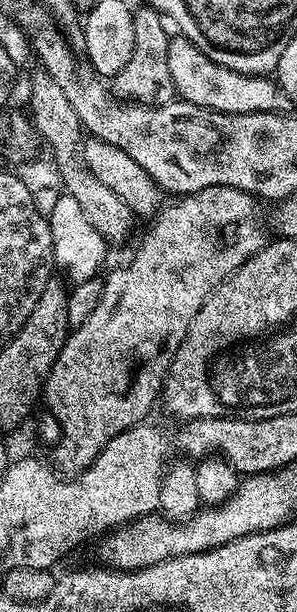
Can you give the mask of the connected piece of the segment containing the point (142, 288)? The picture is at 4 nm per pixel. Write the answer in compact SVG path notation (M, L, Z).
M221 185L220 187L208 187L207 189L202 189L199 191L199 193L192 193L186 196L183 196L181 199L175 200L178 201L175 203L175 205L166 205L163 204L161 208L159 208L158 212L154 214L152 220L149 222L150 225L146 229L146 234L143 235L142 238L138 241L138 246L135 247L134 250L130 253L130 258L127 259L126 262L123 263L123 265L118 265L115 267L114 270L111 271L110 274L105 274L104 280L102 282L102 294L100 295L100 303L96 303L96 311L92 311L92 315L88 315L88 319L84 319L84 323L80 323L74 330L67 336L66 342L64 343L64 347L60 351L60 355L56 359L56 363L50 368L50 374L46 376L46 380L44 382L44 401L46 397L46 405L48 408L49 416L52 416L56 419L56 423L58 424L59 431L61 433L61 436L58 438L56 444L53 446L54 449L54 457L52 456L52 461L55 466L59 470L62 471L77 471L80 469L86 469L88 468L91 463L96 459L96 455L100 455L100 451L102 448L112 440L116 435L120 435L124 431L128 431L132 426L134 425L140 425L143 424L147 420L146 417L150 413L150 408L153 407L155 404L156 406L159 404L160 401L160 394L162 392L162 387L166 383L166 375L170 372L170 364L174 361L174 356L176 355L176 351L178 348L182 346L183 339L186 338L186 332L190 330L190 324L192 323L192 319L198 314L200 311L200 307L202 304L204 304L208 298L210 298L210 293L212 290L216 288L217 285L222 284L223 281L226 280L227 277L232 276L237 269L242 266L249 257L252 255L256 255L258 252L261 251L265 247L265 245L268 243L268 236L266 237L266 229L268 233L268 225L267 222L264 220L264 213L262 217L262 209L260 206L259 198L255 197L252 193L245 193L244 191L240 191L236 187L224 187Z

